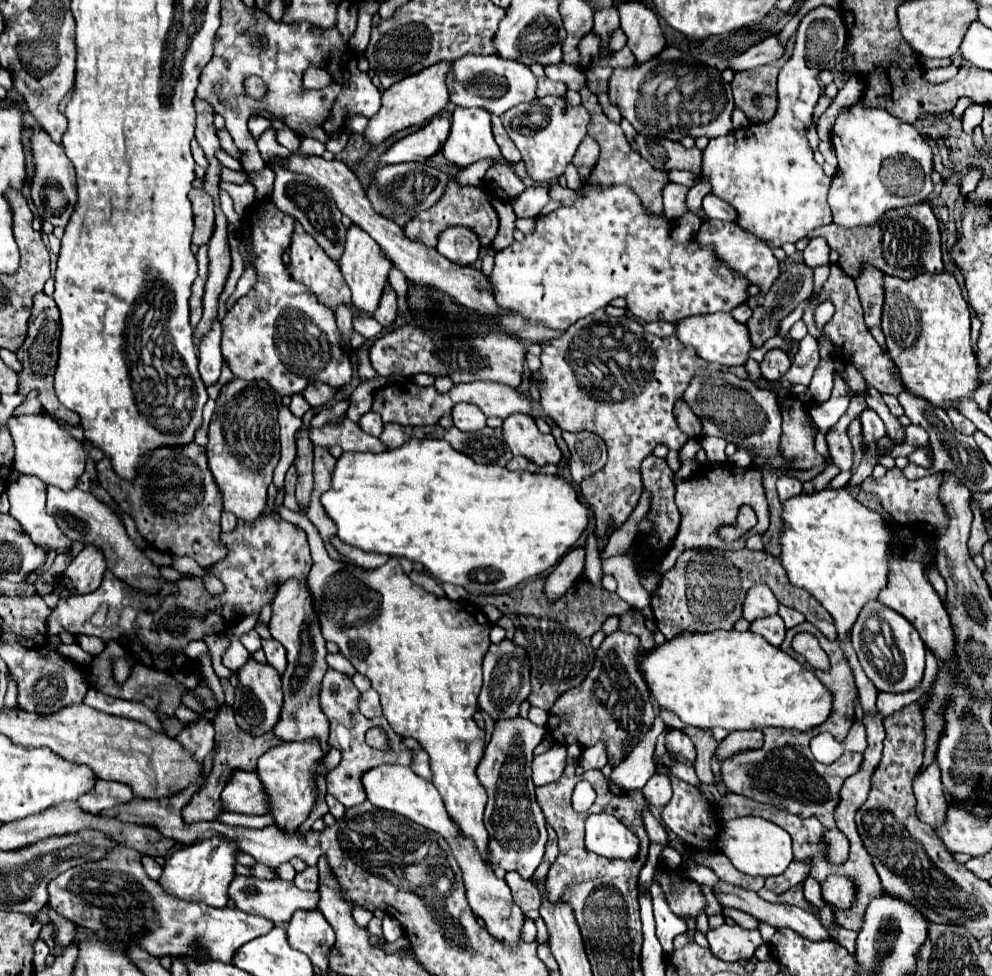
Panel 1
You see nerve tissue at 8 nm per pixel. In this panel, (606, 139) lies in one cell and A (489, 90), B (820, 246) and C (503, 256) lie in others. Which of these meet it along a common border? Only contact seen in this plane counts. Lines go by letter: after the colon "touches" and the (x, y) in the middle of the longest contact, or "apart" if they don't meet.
A: apart
B: apart
C: touches (633, 191)

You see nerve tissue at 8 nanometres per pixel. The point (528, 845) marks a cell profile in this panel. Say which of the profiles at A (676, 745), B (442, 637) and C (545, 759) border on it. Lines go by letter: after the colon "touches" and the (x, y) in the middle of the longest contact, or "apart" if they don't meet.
A: apart
B: touches (485, 802)
C: touches (531, 772)

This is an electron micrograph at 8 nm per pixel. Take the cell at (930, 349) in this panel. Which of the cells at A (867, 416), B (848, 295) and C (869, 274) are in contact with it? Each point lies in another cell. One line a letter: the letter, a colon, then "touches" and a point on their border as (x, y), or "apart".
A: apart
B: touches (890, 358)
C: touches (883, 300)

